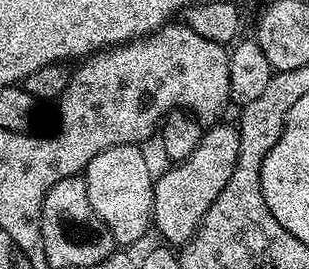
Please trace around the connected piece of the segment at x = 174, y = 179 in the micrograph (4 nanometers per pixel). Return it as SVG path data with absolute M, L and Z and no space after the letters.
M220 121L204 130L197 149L193 149L189 157L168 166L168 171L155 179L151 222L154 230L159 230L159 235L163 238L160 240L164 244L179 249L193 238L205 213L209 213L209 205L217 201L217 196L221 194L221 189L225 189L229 177L233 177L238 152L238 130L232 124L230 127L226 121Z

